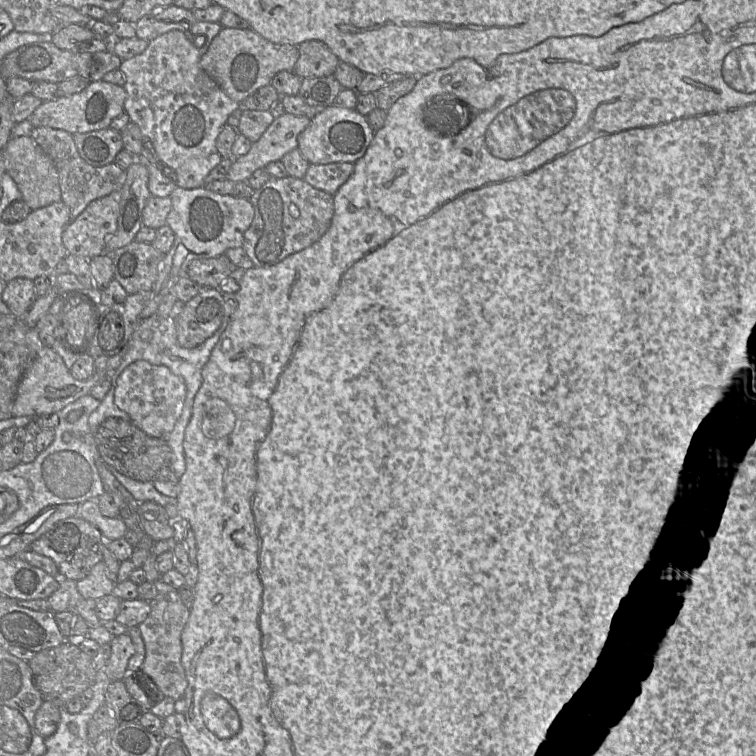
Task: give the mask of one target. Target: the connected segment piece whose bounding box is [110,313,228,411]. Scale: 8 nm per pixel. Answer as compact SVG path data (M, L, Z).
M155 313L149 317L140 319L128 342L120 351L120 354L122 355L120 365L115 371L110 371L110 387L116 387L116 381L121 372L134 361L146 360L151 364L164 365L185 382L187 388L187 400L189 400L191 410L193 411L195 397L202 385L202 369L209 360L214 346L218 343L227 325L228 318L224 317L221 327L212 337L207 339L203 344L195 348L188 349L182 347L178 342L176 318L174 316L160 316Z

